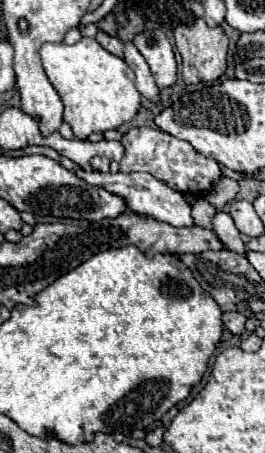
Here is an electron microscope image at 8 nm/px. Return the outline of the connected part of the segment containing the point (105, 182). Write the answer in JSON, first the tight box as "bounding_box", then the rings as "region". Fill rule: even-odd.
{"bounding_box":[77,170,195,228],"region":[[[79,170],[77,172],[79,178],[83,178],[87,184],[93,184],[93,186],[101,186],[121,198],[125,198],[127,206],[139,214],[145,214],[145,216],[151,216],[155,220],[163,220],[171,226],[179,226],[179,228],[191,228],[195,226],[193,224],[193,218],[191,218],[191,206],[189,202],[183,198],[181,192],[169,188],[169,184],[165,184],[163,180],[157,180],[155,176],[149,176],[149,172],[129,172],[129,174],[123,174],[123,172],[117,172],[117,174],[101,174],[101,172],[85,172],[85,170]]]}

